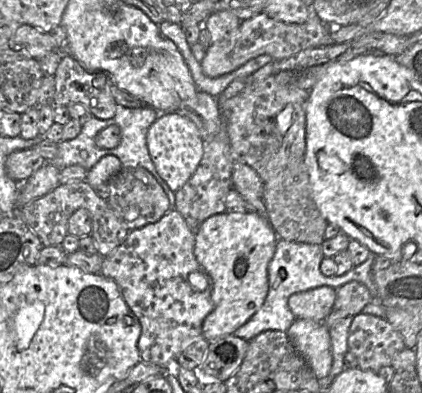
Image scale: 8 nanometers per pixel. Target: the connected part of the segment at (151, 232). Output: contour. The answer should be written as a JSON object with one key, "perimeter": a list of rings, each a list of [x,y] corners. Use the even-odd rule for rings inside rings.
{"perimeter":[[[171,209],[157,222],[131,230],[123,243],[104,257],[100,271],[101,275],[117,284],[120,294],[141,324],[141,335],[138,340],[141,361],[166,368],[168,371],[176,372],[178,354],[186,347],[186,343],[202,336],[203,321],[213,310],[211,300],[213,279],[197,262],[194,245],[195,230],[187,225],[177,210]],[[193,271],[200,272],[206,277],[208,282],[206,290],[199,292],[191,287],[189,275]]]}

